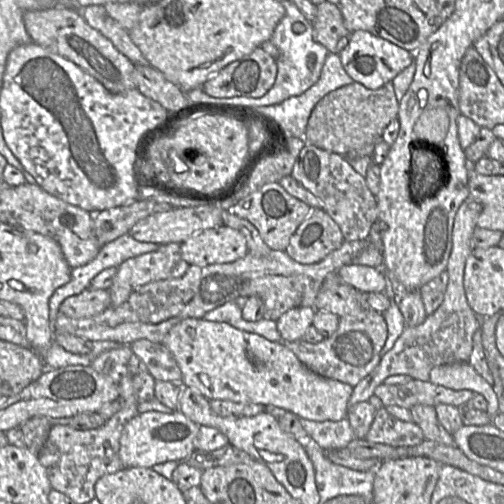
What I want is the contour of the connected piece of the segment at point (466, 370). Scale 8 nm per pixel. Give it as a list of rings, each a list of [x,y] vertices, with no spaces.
[[[458,362],[434,367],[429,382],[452,390],[470,390],[481,394],[488,402],[487,413],[493,419],[498,410],[498,399],[490,385],[468,362]]]

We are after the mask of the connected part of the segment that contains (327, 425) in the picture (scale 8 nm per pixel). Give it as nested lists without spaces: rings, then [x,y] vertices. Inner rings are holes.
[[[301,419],[307,434],[323,449],[334,450],[347,448],[355,438],[349,420],[316,422]]]

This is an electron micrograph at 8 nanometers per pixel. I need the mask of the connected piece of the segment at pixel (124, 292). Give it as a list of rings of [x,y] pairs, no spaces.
[[[179,243],[163,244],[156,251],[127,259],[118,267],[116,278],[109,289],[111,306],[117,307],[122,305],[135,290],[145,284],[182,277],[187,272],[189,266],[181,257]]]

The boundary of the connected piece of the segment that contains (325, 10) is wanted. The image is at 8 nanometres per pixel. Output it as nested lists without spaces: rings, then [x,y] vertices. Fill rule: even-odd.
[[[323,1],[316,7],[314,39],[330,53],[340,55],[349,42],[351,32],[345,27],[338,4]]]

